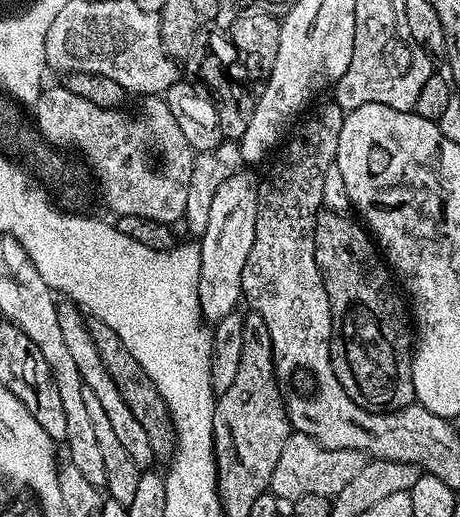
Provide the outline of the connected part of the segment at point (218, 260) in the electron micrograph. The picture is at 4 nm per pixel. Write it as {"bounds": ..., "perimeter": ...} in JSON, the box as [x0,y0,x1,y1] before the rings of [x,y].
{"bounds":[197,168,260,320],"perimeter":[[[240,168],[221,184],[221,188],[217,188],[209,208],[209,224],[197,242],[201,252],[199,308],[207,320],[224,318],[241,302],[241,276],[245,272],[245,260],[249,260],[249,248],[253,248],[253,236],[257,228],[260,183],[260,179],[254,178],[247,170],[250,169]]]}

